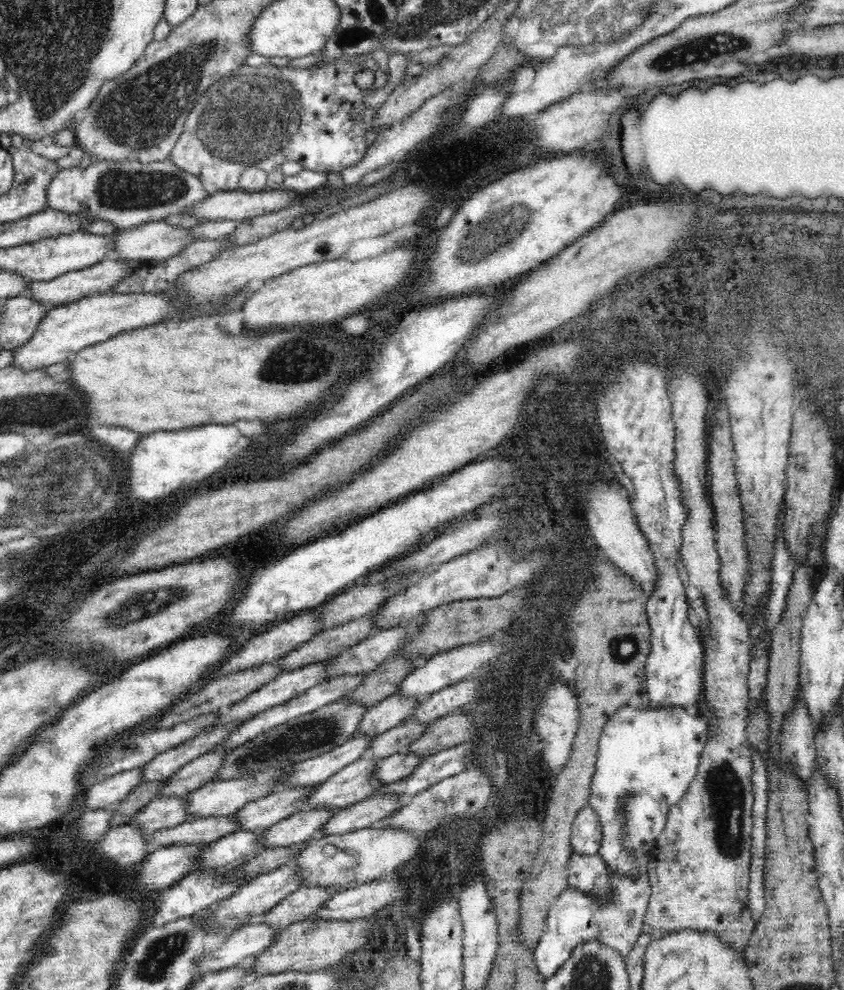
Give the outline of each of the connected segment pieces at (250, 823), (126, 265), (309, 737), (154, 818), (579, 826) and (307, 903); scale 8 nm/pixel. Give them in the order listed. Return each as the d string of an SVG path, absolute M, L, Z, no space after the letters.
M316 784L302 788L283 788L270 793L245 804L233 814L233 818L237 818L240 831L263 830L303 810L309 792L315 786Z
M108 259L100 261L99 263L93 264L88 268L82 270L73 270L72 272L66 272L61 274L54 280L48 280L43 282L42 280L30 280L26 294L32 300L39 302L40 304L48 304L53 302L54 304L61 304L67 302L76 302L81 298L93 297L99 294L107 294L114 286L118 286L118 282L122 282L125 276L129 277L129 274L138 274L138 270L141 268L141 261L116 261Z
M342 699L317 708L314 712L301 714L298 718L288 720L266 732L261 732L252 740L228 751L222 768L211 780L250 778L250 776L256 776L258 772L266 772L270 768L291 766L295 762L310 760L320 754L326 754L354 737L358 723L362 720L368 707L365 704L352 704L349 700Z
M156 796L133 817L130 826L150 832L178 826L190 820L184 796Z
M586 805L578 811L574 819L571 840L572 851L583 855L593 855L599 852L602 839L602 823L596 811Z
M302 886L291 892L286 898L279 900L269 911L263 913L259 923L274 928L305 921L315 916L315 912L331 899L335 892L344 888L320 888L318 886Z

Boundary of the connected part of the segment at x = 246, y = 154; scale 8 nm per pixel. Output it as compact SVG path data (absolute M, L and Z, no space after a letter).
M369 57L360 64L336 61L334 64L320 65L320 60L313 66L295 69L287 66L264 65L250 67L244 65L233 70L228 76L212 83L208 90L192 107L184 133L173 146L169 160L188 174L197 176L210 192L231 191L239 189L240 174L252 166L262 168L267 174L267 190L281 189L286 176L281 165L288 160L299 162L304 169L314 172L338 172L343 168L355 165L365 154L370 144L369 133L372 133L374 109L367 109L354 120L350 118L356 110L356 83L354 76L360 69L370 69L376 74L374 90L384 87L389 73L382 71L375 60Z

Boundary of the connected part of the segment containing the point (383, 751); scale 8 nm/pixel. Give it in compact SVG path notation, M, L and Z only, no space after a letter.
M419 720L406 721L402 725L376 735L369 746L369 752L364 757L382 759L397 753L405 753L408 745L414 742L427 729L428 725L428 722Z

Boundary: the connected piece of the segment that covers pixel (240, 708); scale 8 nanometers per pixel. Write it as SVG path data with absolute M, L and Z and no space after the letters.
M327 661L320 662L318 664L310 664L302 668L296 668L296 670L285 671L280 673L274 680L264 684L260 690L251 692L246 698L231 704L230 706L223 706L217 710L217 719L203 732L207 733L212 728L220 728L224 724L230 724L234 720L246 720L253 717L255 714L266 710L267 708L276 706L277 704L284 704L287 700L306 692L313 686L324 682L327 678Z

